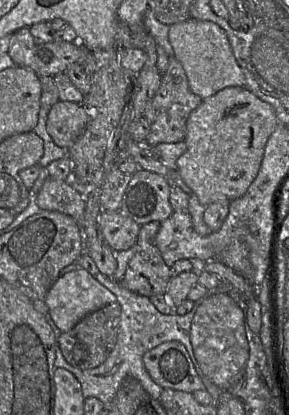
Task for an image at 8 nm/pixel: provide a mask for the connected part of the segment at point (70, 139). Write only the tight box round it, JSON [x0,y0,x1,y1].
[46,100,89,149]

